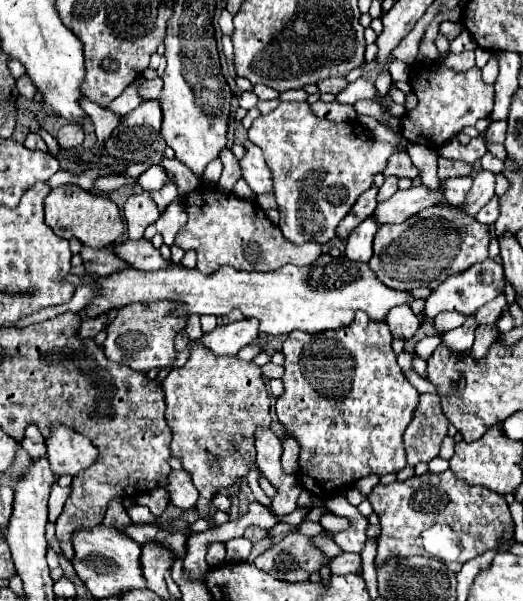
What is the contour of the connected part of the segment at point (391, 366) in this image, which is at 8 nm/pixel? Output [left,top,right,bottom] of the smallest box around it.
[276,312,418,498]

